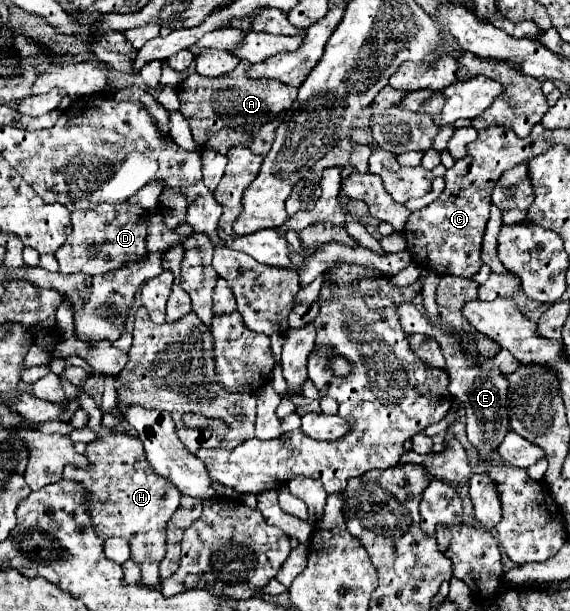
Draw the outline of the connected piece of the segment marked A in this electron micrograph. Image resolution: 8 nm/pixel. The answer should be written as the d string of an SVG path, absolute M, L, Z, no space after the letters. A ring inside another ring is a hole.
M240 62L230 74L218 78L202 78L194 72L180 82L180 112L188 118L198 148L228 154L232 146L246 146L254 154L268 154L274 142L274 132L282 122L282 112L290 110L298 90L270 78L246 78L250 66L250 62Z

